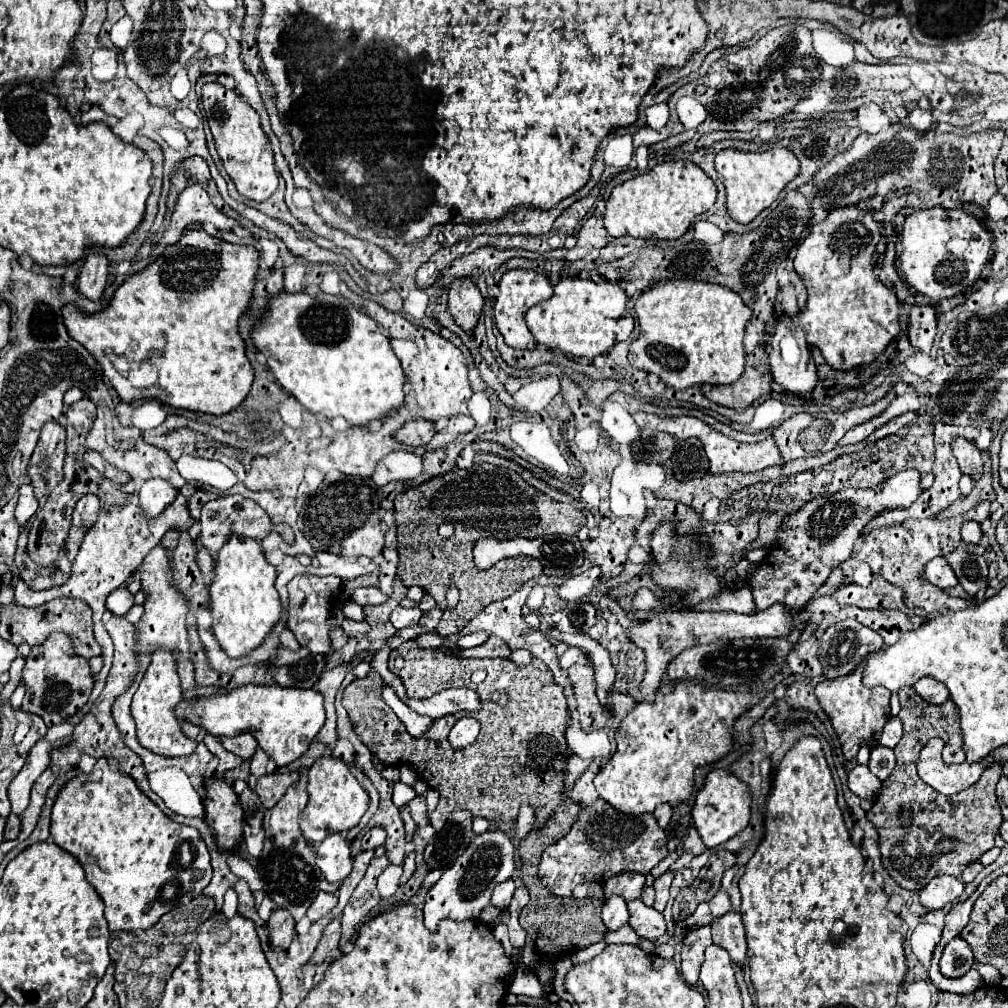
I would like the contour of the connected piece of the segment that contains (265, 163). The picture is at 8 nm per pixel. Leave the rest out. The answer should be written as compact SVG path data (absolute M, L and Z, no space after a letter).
M207 83L201 93L201 103L223 167L233 179L237 191L253 201L265 201L271 197L277 189L279 173L273 159L273 147L261 129L259 115L235 91L225 89L221 83Z

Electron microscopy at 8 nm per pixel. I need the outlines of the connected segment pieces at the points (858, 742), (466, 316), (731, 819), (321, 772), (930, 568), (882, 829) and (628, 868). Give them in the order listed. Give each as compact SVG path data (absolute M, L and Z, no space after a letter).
M855 669L851 675L817 683L815 695L817 695L823 711L829 715L829 719L835 727L835 733L839 735L845 759L853 759L857 755L857 751L861 749L861 745L875 741L879 737L883 725L891 717L891 713L889 713L889 695L891 693L885 687L865 689L863 673L859 673L859 669Z
M459 277L449 287L449 313L463 331L471 331L483 309L483 295L469 277Z
M725 769L711 771L703 781L703 787L699 789L693 811L691 811L693 823L695 823L703 843L709 849L713 849L713 847L729 841L737 833L741 833L749 823L749 805L751 805L751 795L749 795L745 783L741 783L737 777L733 777Z
M331 755L319 757L311 769L309 769L309 781L307 781L307 793L309 803L301 813L301 831L307 841L323 841L327 835L335 831L349 831L359 823L359 819L365 815L369 807L369 795L361 787L361 783L355 779L355 775L349 771L349 767Z
M935 557L925 565L925 579L939 589L951 589L957 585L957 577L945 557Z
M913 687L899 689L899 701L899 719L903 721L905 733L899 745L895 745L897 765L891 777L883 781L879 797L867 811L867 819L879 831L879 849L889 875L897 885L911 891L921 891L935 877L959 877L965 865L977 861L993 847L993 837L1003 823L995 795L995 785L1001 777L1001 763L991 765L981 779L963 793L955 793L951 797L935 793L935 789L927 787L927 783L919 777L915 761L919 761L917 757L923 745L927 745L931 737L941 737L947 745L963 745L959 709L955 709L951 699L941 705L929 705L915 693Z
M597 799L581 811L579 819L563 839L543 851L537 865L537 877L549 893L557 897L571 897L573 889L581 883L605 883L613 875L621 873L649 875L665 857L667 837L657 825L655 815L623 815L607 805L607 801Z

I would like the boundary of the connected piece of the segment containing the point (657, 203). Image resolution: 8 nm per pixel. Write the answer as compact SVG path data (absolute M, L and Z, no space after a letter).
M669 161L655 165L651 171L637 175L621 185L617 185L611 191L611 197L607 201L607 211L605 211L605 229L611 237L639 237L639 239L679 239L685 235L689 229L691 221L709 211L717 199L717 187L715 183L691 161Z

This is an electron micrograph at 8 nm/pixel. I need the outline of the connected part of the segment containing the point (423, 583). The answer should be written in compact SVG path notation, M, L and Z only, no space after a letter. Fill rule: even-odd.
M489 463L449 471L399 493L395 497L395 519L399 543L397 577L405 587L421 587L437 601L437 607L445 611L437 627L437 633L443 637L459 633L483 607L513 595L523 583L543 573L537 559L523 555L497 561L493 567L479 571L473 565L471 555L479 539L537 539L549 533L577 533L587 523L585 513L577 507L557 503L535 487L527 485L519 473ZM441 523L453 523L455 535L451 539L441 539L437 535L437 527ZM451 583L455 583L461 591L461 599L453 611L445 603L445 591Z

